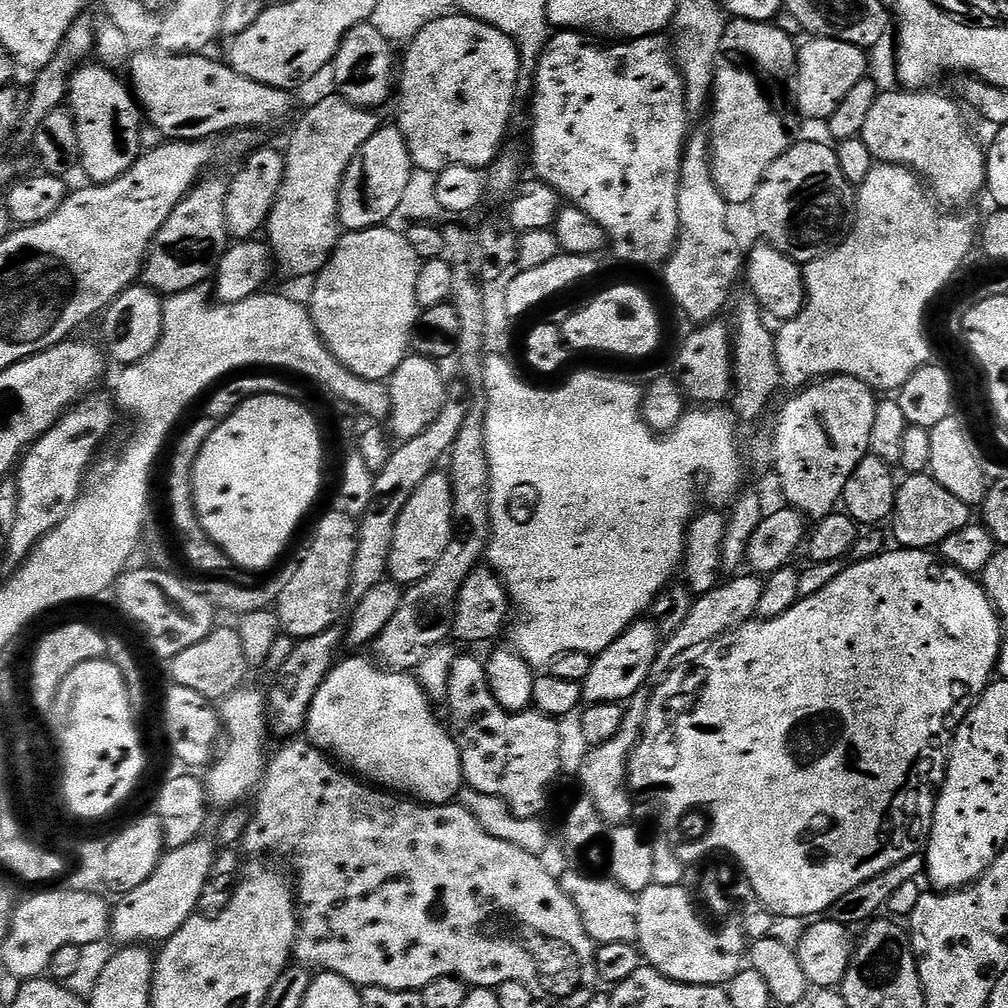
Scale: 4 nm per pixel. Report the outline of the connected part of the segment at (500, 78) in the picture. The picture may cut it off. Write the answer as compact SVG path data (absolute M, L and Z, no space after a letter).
M451 14L430 22L407 45L404 69L398 72L400 113L395 123L406 138L413 165L429 174L441 172L446 166L461 164L487 170L505 147L504 135L512 120L512 107L516 104L516 87L520 84L522 61L516 43L502 30L490 26L473 16Z

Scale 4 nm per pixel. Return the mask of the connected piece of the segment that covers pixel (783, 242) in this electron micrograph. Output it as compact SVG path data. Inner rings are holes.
M793 143L770 166L750 205L761 237L801 266L839 246L856 221L857 189L842 174L835 147L828 144Z

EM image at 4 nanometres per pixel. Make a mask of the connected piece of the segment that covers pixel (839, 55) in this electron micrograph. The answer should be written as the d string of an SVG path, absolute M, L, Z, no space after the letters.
M812 38L809 41L805 48L803 45L799 49L798 63L794 69L794 80L796 76L796 104L800 107L802 115L809 116L812 120L824 122L834 114L834 110L838 110L838 102L842 102L842 98L846 98L846 94L850 94L850 90L854 90L854 86L858 86L858 82L869 75L869 53L850 42L842 42L841 40Z

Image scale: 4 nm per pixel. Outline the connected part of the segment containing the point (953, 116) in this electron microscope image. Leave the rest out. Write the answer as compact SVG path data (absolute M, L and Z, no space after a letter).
M899 90L900 92L881 91L874 106L870 106L870 115L866 126L862 126L859 139L870 146L870 154L882 164L900 164L919 174L925 181L936 180L940 187L941 205L968 204L979 192L985 191L988 183L988 162L985 149L972 137L964 116L960 113L961 105L948 96L939 96L936 90Z

